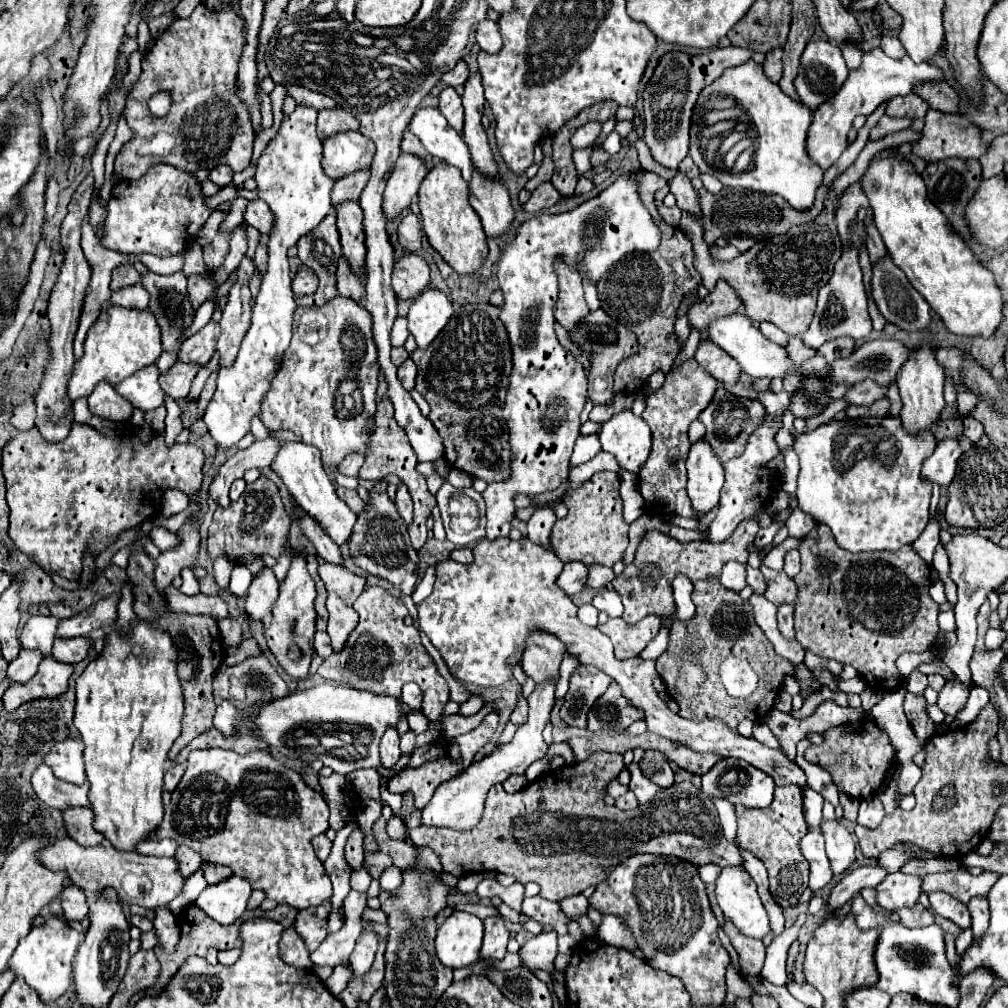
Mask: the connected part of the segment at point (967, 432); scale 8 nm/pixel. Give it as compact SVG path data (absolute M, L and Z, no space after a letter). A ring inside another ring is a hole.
M971 416L963 420L963 436L967 436L971 442L977 442L983 434L985 434L985 430L983 430L983 424L979 420L975 420Z

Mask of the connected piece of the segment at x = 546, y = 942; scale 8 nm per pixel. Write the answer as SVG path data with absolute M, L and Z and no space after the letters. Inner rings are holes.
M555 930L533 936L521 948L521 960L531 972L537 968L551 972L555 956L557 956L557 932Z

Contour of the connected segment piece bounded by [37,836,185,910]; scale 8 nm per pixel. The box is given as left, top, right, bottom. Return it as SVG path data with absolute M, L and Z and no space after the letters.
M69 836L53 838L47 846L43 846L37 852L37 860L53 872L65 872L73 884L81 886L87 892L99 894L107 888L113 888L121 904L137 904L149 910L165 908L185 886L185 878L181 876L179 862L175 858L155 858L137 852L123 854L115 852L115 848L109 842L83 848Z

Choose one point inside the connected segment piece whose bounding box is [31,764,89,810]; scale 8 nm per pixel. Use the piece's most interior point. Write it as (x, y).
(57, 794)

